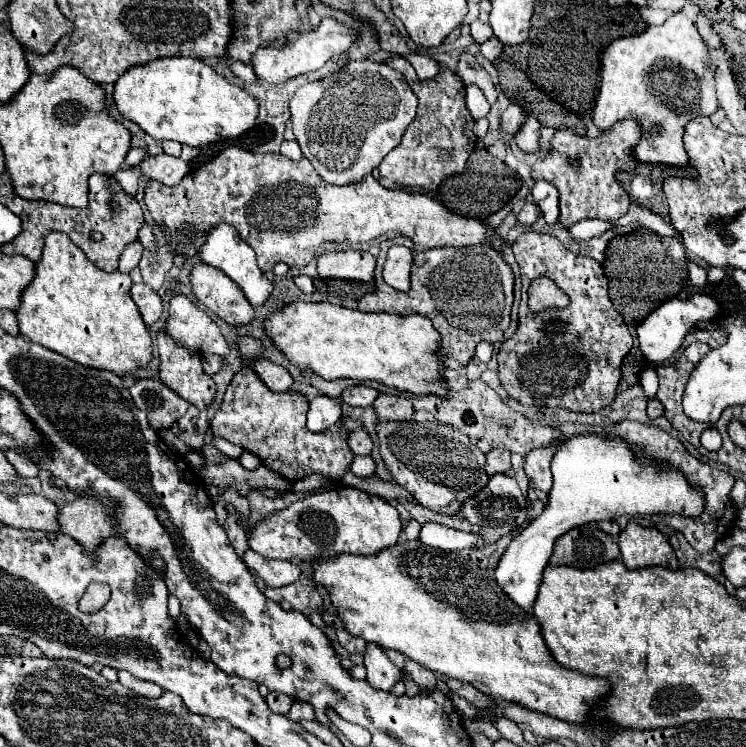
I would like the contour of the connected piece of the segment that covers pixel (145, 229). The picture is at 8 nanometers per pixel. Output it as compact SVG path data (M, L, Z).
M145 222L143 226L141 226L141 230L139 230L139 242L143 244L143 248L147 250L147 252L157 252L157 240L155 240L155 234L153 234L153 228Z

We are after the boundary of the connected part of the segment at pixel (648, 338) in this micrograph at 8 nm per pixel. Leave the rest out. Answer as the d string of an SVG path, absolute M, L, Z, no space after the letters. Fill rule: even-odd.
M695 294L689 296L685 300L681 298L673 298L673 300L665 300L657 306L657 310L653 310L639 326L637 326L637 338L639 338L639 348L643 352L643 356L653 362L653 364L661 364L665 360L669 360L675 350L679 350L679 346L683 344L685 334L691 330L691 326L697 320L715 320L719 316L719 304L705 294Z

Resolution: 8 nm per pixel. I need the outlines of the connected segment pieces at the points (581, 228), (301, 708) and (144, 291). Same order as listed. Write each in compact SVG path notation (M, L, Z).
M581 220L573 226L569 226L569 232L575 240L591 240L595 236L599 236L601 232L609 230L613 224L603 222L603 220Z
M293 702L287 718L295 720L295 722L301 722L301 720L315 720L313 716L313 708L307 704L307 702Z
M141 282L141 284L133 284L131 296L133 296L133 302L137 304L137 308L143 316L143 322L147 326L153 326L161 316L161 298L159 298L159 294L153 292L151 286Z

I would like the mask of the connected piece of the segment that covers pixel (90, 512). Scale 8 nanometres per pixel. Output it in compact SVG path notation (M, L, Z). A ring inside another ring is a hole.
M75 498L59 510L61 530L77 540L93 558L97 546L113 534L111 520L105 516L97 498Z

